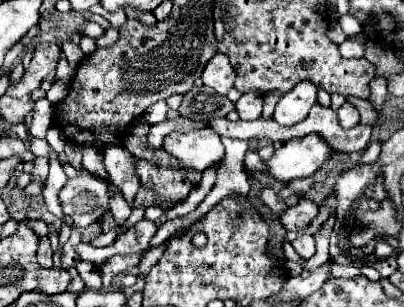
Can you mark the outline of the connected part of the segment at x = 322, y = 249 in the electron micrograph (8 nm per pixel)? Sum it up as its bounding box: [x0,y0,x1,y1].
[306,215,336,267]

